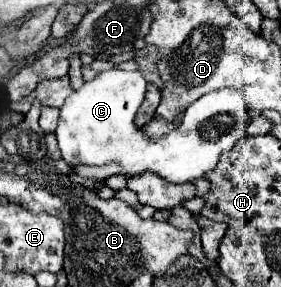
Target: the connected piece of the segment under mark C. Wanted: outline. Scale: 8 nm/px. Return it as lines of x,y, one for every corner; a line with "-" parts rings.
108,69
98,73
92,81
86,81
80,89
76,89
60,109
58,119
58,147
62,151
62,159
66,163
92,163
92,165
104,165
108,161
118,161
124,171
124,177
140,175
144,171
154,171
166,181
172,183
186,183
194,181
198,177
204,177
204,173
212,171
224,151
230,151
232,145
246,135
246,125
250,123
248,115
248,103
246,99
232,87
224,87
220,91
212,91
198,101
194,101
186,109
186,123
182,123
178,129
170,131
162,139
150,139
144,135
140,127
134,125
134,115
138,107
142,105
146,95
146,79
140,71
120,71
120,69

